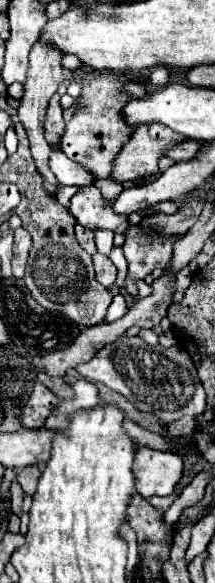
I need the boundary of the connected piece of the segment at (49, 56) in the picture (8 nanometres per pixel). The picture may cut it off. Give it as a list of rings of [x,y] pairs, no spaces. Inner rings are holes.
[[[34,43],[32,51],[30,51],[30,63],[28,63],[28,71],[26,71],[26,83],[24,83],[24,97],[20,101],[18,111],[18,119],[24,125],[28,139],[30,139],[30,149],[32,149],[32,157],[36,161],[36,167],[40,171],[40,175],[44,177],[44,187],[50,191],[50,195],[56,193],[56,185],[58,181],[54,179],[48,163],[46,163],[46,155],[50,155],[52,147],[48,145],[48,141],[44,139],[44,127],[42,127],[42,119],[46,113],[46,103],[50,101],[50,97],[58,91],[58,83],[62,83],[64,79],[64,71],[62,71],[62,51],[56,49],[54,45],[50,47],[50,43]]]

